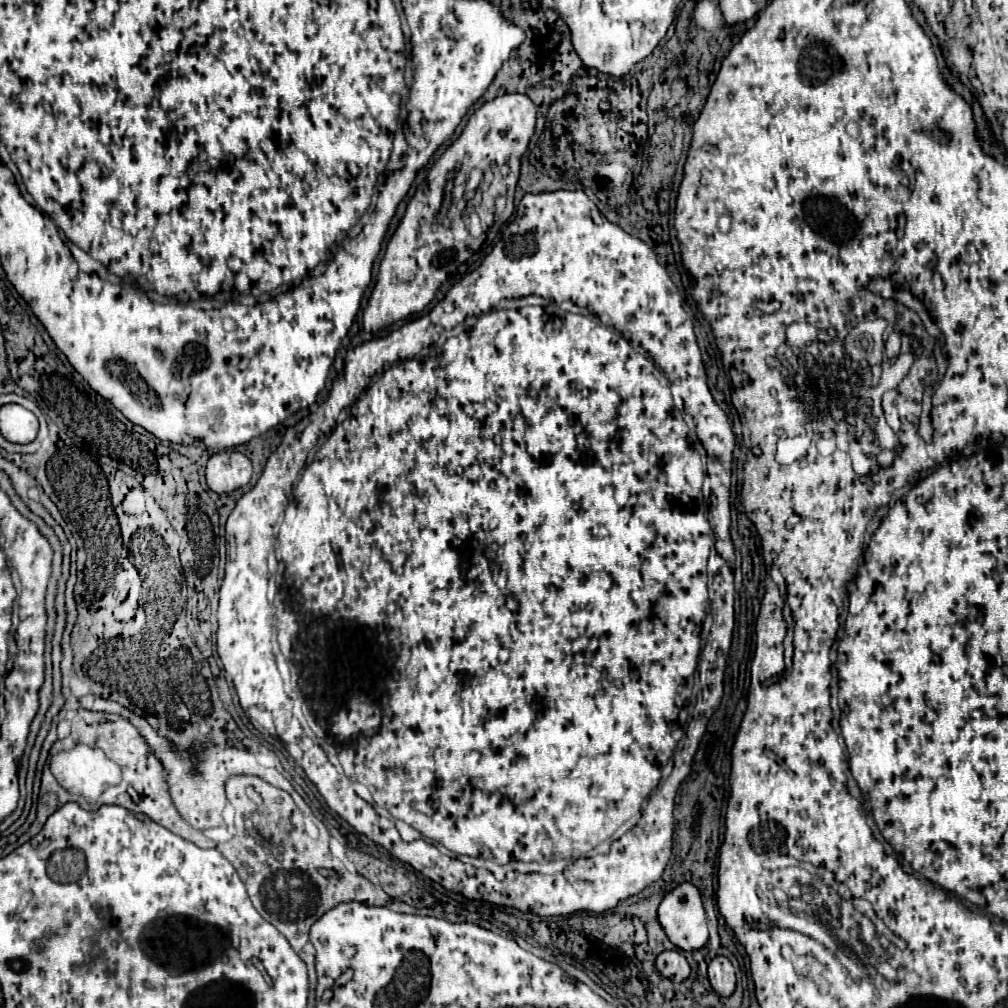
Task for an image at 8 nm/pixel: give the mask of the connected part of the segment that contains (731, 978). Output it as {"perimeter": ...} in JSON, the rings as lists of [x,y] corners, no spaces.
{"perimeter":[[[716,956],[710,964],[708,964],[708,978],[712,988],[720,994],[720,996],[730,996],[736,988],[736,974],[734,974],[734,966],[726,956]]]}

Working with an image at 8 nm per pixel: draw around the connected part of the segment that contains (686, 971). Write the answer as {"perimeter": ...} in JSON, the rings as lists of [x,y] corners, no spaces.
{"perimeter":[[[666,950],[656,958],[656,968],[664,978],[670,978],[674,982],[684,982],[690,976],[690,964],[688,960],[676,952],[676,950]]]}

